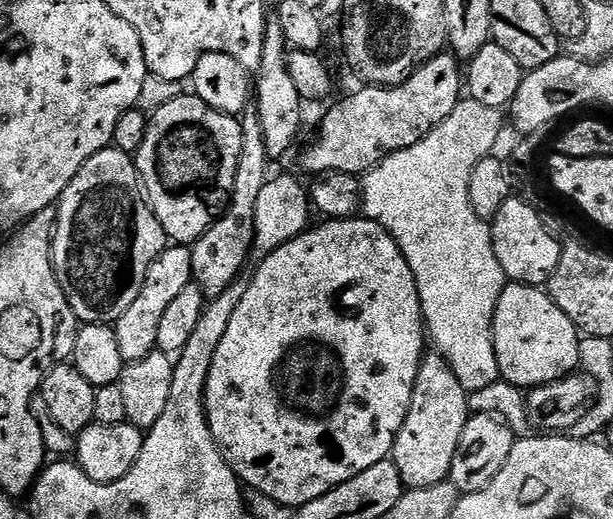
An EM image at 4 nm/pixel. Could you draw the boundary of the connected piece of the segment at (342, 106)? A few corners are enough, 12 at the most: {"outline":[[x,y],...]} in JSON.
{"outline":[[441,53],[402,85],[364,85],[300,163],[363,177],[446,121],[462,67]]}

